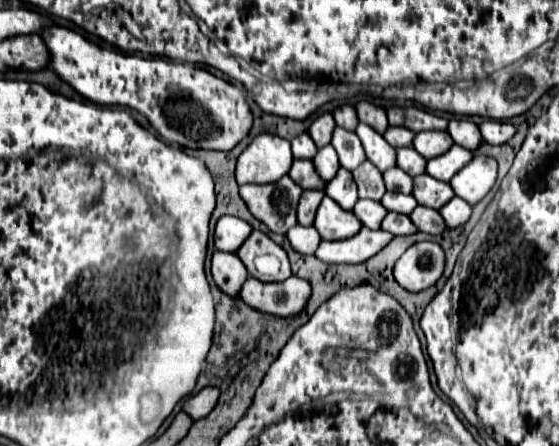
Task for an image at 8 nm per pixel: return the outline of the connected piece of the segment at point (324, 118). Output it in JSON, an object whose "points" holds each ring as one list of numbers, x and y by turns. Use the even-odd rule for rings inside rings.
{"points":[[324,113,324,115,320,115,320,117,310,125,308,133,310,133,312,141,314,141,318,147,326,147,326,145,330,143,330,139,332,139,334,127,336,127,334,117,332,117,330,113]]}

